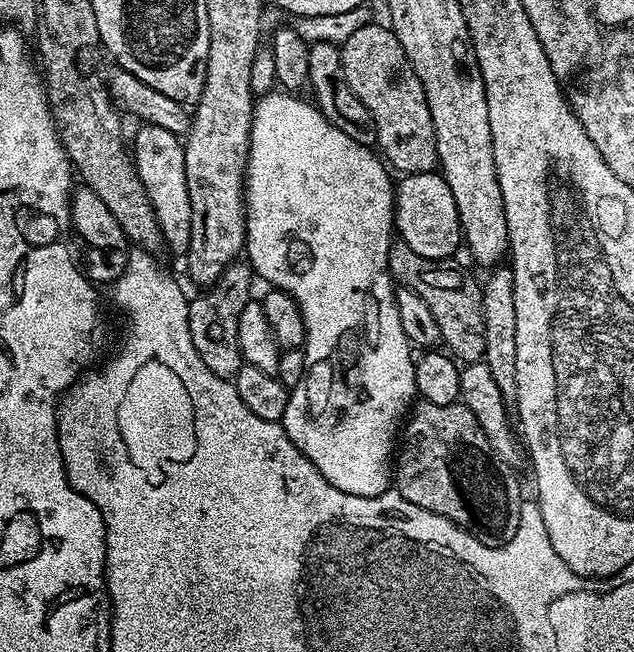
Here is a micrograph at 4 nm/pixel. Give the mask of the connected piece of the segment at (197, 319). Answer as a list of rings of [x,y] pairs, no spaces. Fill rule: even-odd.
[[[233,262],[211,286],[205,287],[201,296],[192,296],[188,301],[190,342],[198,350],[198,358],[206,362],[206,370],[218,374],[218,378],[232,380],[242,363],[238,346],[238,314],[248,305],[254,281],[254,273],[247,263]]]

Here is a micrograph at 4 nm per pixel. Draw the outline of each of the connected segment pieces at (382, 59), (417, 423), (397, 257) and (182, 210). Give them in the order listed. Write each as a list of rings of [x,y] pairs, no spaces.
[[[369,22],[366,26],[354,30],[354,34],[350,34],[350,38],[346,38],[343,44],[339,45],[339,50],[340,65],[350,90],[354,90],[358,102],[362,102],[362,106],[366,106],[366,110],[372,115],[376,127],[376,144],[383,159],[393,169],[396,167],[397,173],[400,174],[433,171],[438,164],[436,135],[434,122],[430,118],[430,106],[426,102],[426,90],[422,82],[418,82],[418,74],[414,74],[414,66],[410,66],[406,58],[406,50],[402,50],[402,42],[398,42],[391,27],[384,25],[383,28],[376,22]]]
[[[420,402],[411,409],[394,456],[394,488],[402,494],[402,498],[406,498],[406,502],[414,502],[414,506],[422,506],[422,510],[430,510],[454,522],[478,538],[480,544],[497,548],[510,542],[518,530],[522,497],[516,475],[509,464],[494,454],[494,446],[490,446],[486,434],[482,434],[478,418],[470,414],[464,403],[434,406],[434,402]]]
[[[402,242],[393,243],[388,252],[388,270],[399,287],[414,290],[414,294],[430,306],[430,314],[434,314],[434,322],[438,322],[443,347],[457,361],[476,362],[483,357],[486,322],[482,322],[482,284],[479,279],[476,281],[464,268],[455,268],[452,262],[422,258],[422,254],[414,254],[414,250]]]
[[[144,124],[130,140],[130,155],[136,166],[136,173],[150,198],[150,206],[154,206],[154,214],[158,218],[158,226],[162,230],[165,249],[170,253],[187,253],[190,246],[190,193],[186,191],[186,158],[181,137],[170,130],[162,130],[162,126]]]

